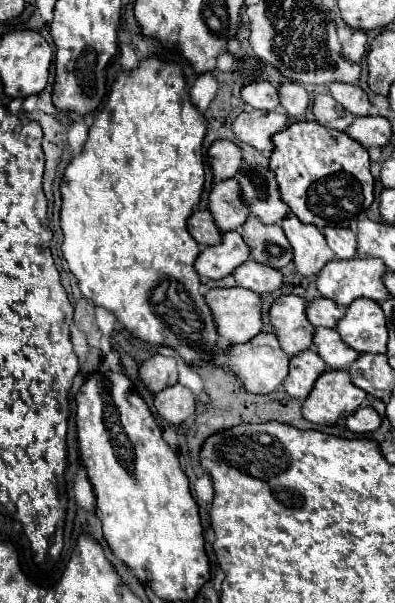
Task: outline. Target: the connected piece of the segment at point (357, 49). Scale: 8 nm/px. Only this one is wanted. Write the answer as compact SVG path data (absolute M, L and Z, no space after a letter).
M354 31L352 39L342 45L342 55L354 63L360 63L366 53L366 35L362 31Z

